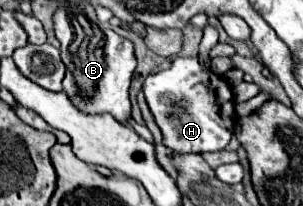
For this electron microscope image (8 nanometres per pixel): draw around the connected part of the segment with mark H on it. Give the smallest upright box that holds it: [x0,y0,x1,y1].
[143,58,233,152]

